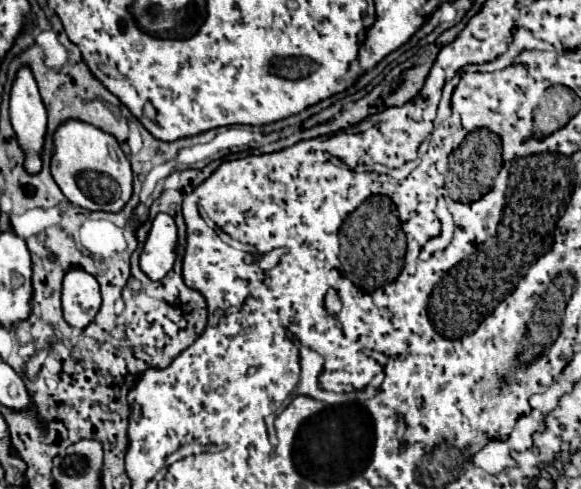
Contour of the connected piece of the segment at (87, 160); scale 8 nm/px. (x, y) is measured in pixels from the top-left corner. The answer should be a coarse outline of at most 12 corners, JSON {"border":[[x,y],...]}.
{"border":[[56,130],[52,176],[72,204],[120,212],[132,168],[112,134]]}

